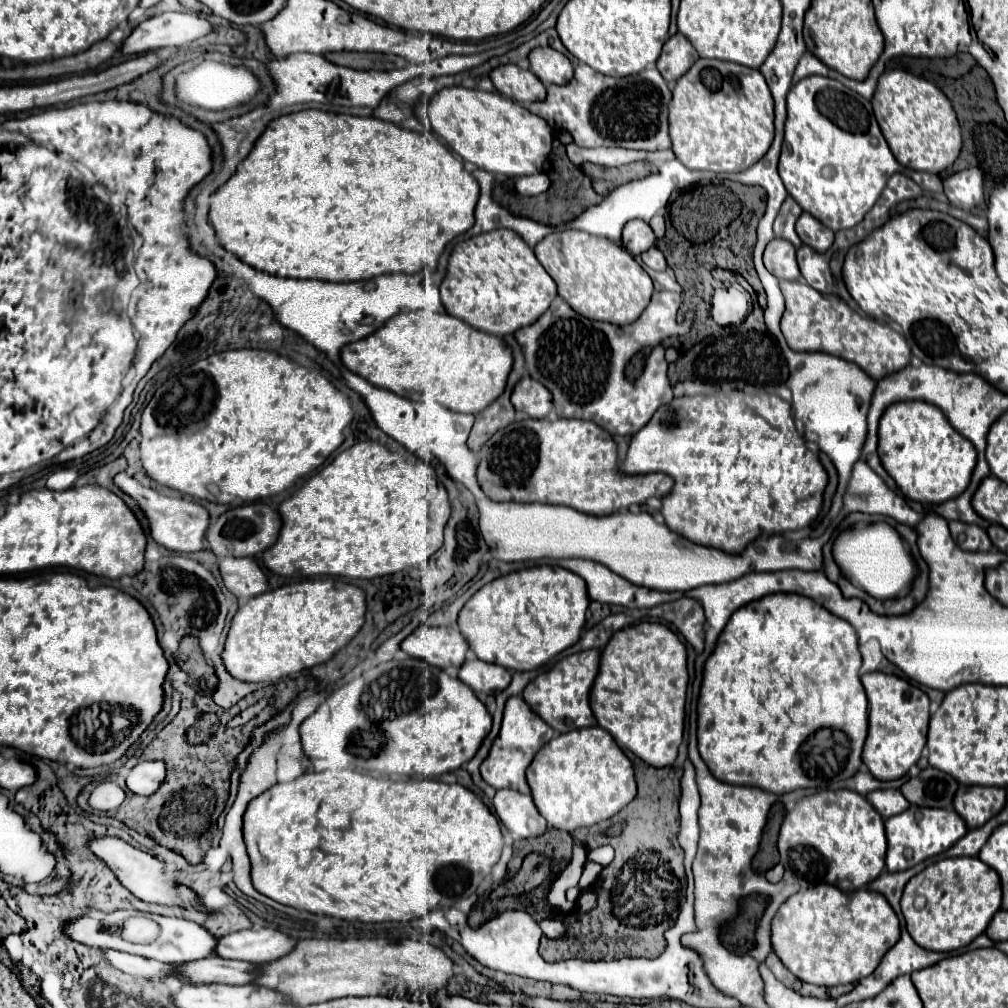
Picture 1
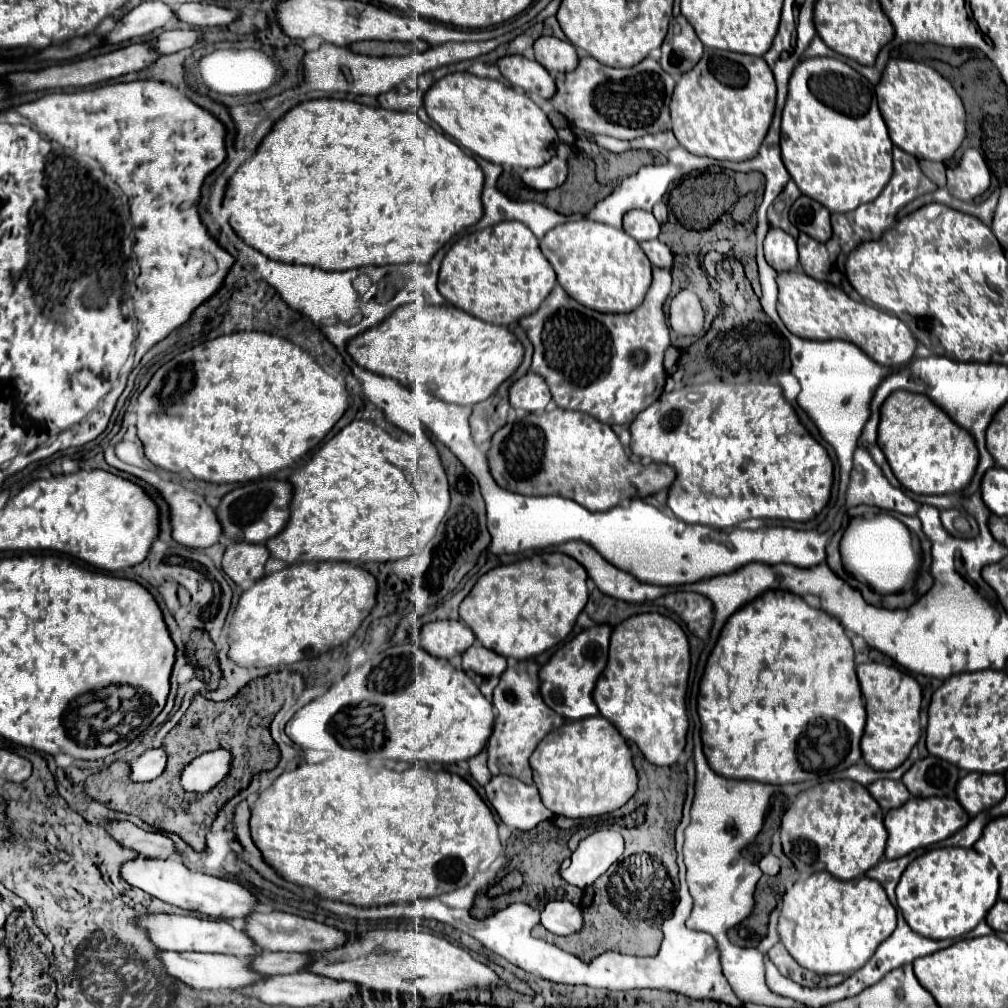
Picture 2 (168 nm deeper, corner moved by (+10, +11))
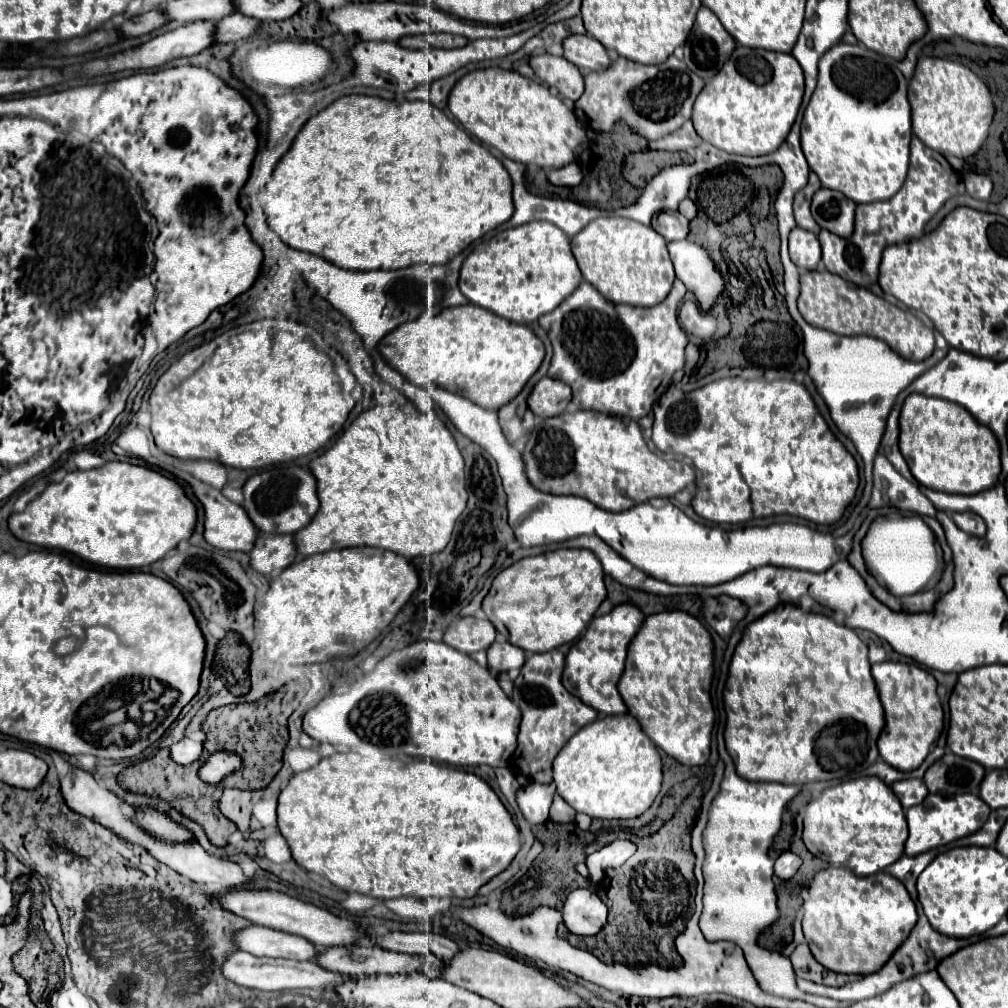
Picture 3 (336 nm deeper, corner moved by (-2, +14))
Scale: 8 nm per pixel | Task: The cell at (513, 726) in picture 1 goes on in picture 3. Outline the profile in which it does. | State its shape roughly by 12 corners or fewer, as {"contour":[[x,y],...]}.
{"contour":[[564,653],[526,659],[514,765],[552,783],[552,761],[598,717],[562,687]]}

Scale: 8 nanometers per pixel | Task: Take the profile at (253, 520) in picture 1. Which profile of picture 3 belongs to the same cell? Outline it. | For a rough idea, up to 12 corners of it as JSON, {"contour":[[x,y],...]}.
{"contour":[[252,475],[242,507],[260,533],[296,533],[318,511],[314,475]]}

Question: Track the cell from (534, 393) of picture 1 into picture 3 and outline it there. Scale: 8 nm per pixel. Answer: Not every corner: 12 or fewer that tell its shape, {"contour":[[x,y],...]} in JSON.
{"contour":[[542,377],[528,395],[538,417],[560,415],[570,387]]}

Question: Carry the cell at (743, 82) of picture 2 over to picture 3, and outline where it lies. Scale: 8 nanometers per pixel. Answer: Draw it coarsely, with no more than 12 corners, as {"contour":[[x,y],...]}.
{"contour":[[736,47],[692,109],[736,155],[786,139],[804,75],[790,53]]}

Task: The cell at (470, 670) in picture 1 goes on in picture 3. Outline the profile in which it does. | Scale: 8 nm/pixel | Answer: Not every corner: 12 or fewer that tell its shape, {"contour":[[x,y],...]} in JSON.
{"contour":[[496,639],[488,647],[488,669],[520,669],[524,651]]}

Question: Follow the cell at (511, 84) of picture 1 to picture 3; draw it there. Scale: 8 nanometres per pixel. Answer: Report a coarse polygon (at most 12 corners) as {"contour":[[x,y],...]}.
{"contour":[[542,53],[530,67],[564,99],[584,91],[578,67],[564,57]]}

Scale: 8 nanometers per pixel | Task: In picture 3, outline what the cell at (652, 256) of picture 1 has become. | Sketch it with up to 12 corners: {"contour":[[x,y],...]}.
{"contour":[[672,241],[676,277],[710,311],[724,277],[696,243]]}

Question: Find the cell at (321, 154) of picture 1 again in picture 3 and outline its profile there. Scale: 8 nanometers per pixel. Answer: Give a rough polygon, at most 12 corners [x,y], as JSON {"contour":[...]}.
{"contour":[[346,95],[262,201],[344,269],[448,263],[512,217],[430,101]]}

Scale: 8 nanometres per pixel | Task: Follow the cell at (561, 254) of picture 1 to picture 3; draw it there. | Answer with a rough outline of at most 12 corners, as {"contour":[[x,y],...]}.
{"contour":[[598,217],[570,245],[612,303],[654,307],[672,289],[666,241]]}

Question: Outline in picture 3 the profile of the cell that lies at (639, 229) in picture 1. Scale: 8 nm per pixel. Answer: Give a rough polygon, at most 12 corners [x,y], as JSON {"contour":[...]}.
{"contour":[[678,211],[652,217],[652,229],[666,241],[688,235],[688,219]]}

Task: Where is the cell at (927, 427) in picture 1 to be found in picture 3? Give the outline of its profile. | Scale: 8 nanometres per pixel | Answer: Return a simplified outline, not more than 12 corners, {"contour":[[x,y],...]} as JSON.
{"contour":[[920,393],[900,451],[934,491],[974,495],[1000,475],[994,433]]}

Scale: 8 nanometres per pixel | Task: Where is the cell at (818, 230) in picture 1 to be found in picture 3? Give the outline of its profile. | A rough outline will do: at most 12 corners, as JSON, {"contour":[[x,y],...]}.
{"contour":[[832,189],[812,197],[812,217],[830,233],[850,237],[856,203]]}

